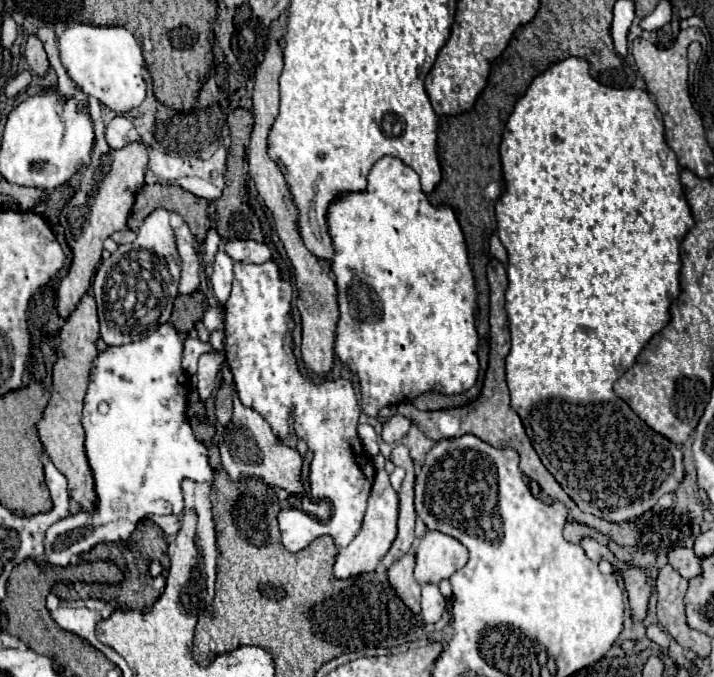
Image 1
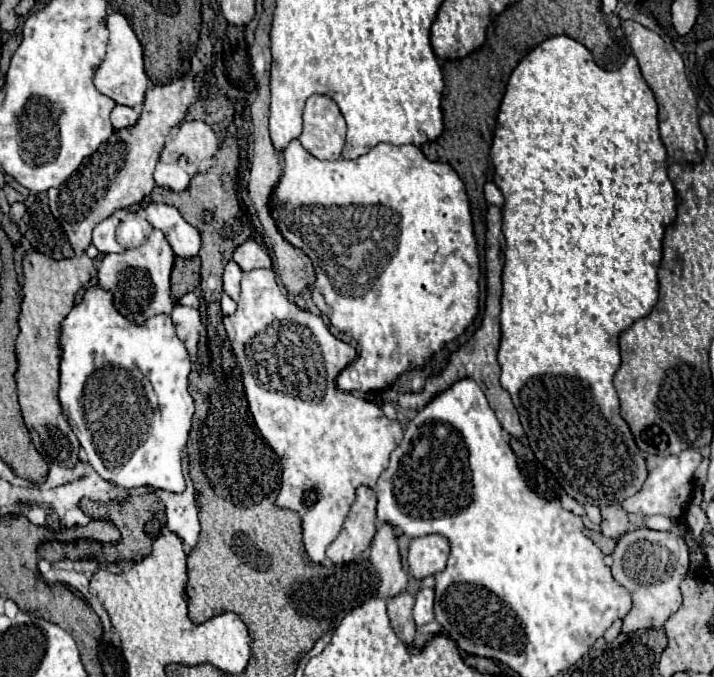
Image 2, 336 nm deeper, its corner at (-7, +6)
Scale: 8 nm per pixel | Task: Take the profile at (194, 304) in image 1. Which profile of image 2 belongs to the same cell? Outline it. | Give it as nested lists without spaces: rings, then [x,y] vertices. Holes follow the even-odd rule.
[[[175,258],[175,266],[171,274],[171,298],[173,300],[179,300],[181,296],[199,288],[199,282],[201,282],[199,268],[201,268],[199,258],[191,258],[191,260]]]

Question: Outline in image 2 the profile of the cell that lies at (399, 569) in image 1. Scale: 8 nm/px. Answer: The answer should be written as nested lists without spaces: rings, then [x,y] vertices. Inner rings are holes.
[[[401,592],[395,598],[391,598],[387,602],[387,612],[391,618],[391,626],[395,630],[395,634],[405,642],[411,644],[413,636],[415,636],[415,620],[413,620],[413,604],[415,604],[415,596],[411,592]]]

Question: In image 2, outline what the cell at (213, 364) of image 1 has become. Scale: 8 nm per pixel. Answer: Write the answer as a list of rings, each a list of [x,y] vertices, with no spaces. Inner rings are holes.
[[[177,304],[171,312],[177,336],[185,342],[191,360],[195,364],[195,368],[201,368],[201,356],[199,356],[199,332],[201,332],[201,316],[195,308],[187,308]]]

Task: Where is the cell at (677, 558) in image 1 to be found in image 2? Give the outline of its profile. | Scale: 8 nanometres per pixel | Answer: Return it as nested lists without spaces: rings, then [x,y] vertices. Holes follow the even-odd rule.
[[[619,504],[601,508],[601,512],[603,512],[601,532],[603,532],[605,536],[609,536],[609,538],[619,538],[619,536],[623,536],[623,534],[629,532],[629,528],[631,528],[629,514],[627,514]]]

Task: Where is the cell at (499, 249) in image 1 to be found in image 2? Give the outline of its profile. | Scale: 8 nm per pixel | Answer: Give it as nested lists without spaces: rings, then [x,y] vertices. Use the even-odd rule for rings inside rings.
[[[493,182],[485,186],[485,200],[487,200],[487,204],[491,204],[491,206],[497,206],[497,208],[503,206],[503,196],[501,196],[499,188],[497,188]]]

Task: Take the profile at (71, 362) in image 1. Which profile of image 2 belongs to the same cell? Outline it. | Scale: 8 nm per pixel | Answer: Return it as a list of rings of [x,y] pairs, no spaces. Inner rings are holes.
[[[31,252],[23,260],[25,284],[23,284],[23,306],[19,318],[19,338],[17,338],[17,394],[19,406],[23,412],[23,420],[31,432],[31,440],[35,448],[49,460],[59,466],[73,468],[79,464],[79,440],[71,430],[67,418],[61,412],[61,404],[57,398],[59,390],[59,362],[63,348],[59,344],[61,338],[61,322],[75,306],[75,296],[91,282],[97,274],[97,264],[87,254],[75,256],[71,260],[55,262],[41,252]]]

